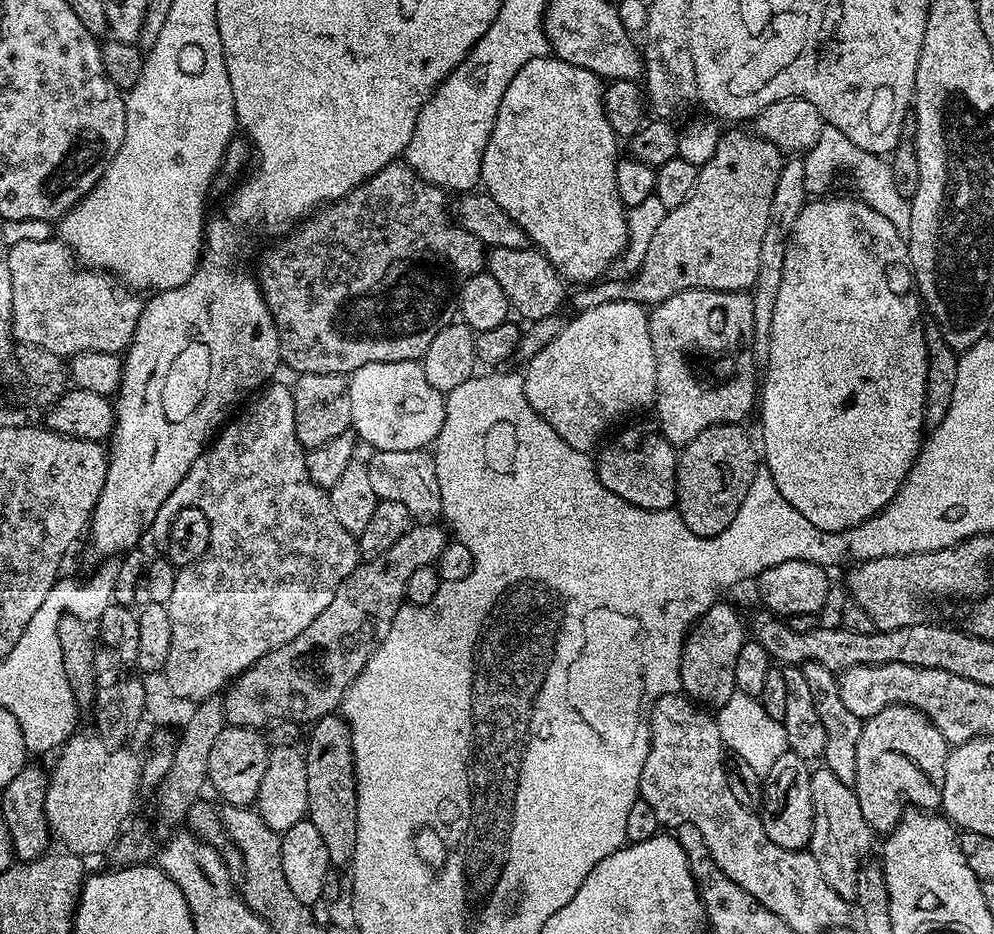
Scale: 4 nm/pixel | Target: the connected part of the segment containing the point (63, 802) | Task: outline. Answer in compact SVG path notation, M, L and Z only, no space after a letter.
M73 734L71 738L59 749L58 757L60 756L60 761L57 762L53 768L50 768L50 775L48 778L48 789L46 790L46 798L44 799L44 813L48 819L48 831L53 837L56 836L60 839L59 847L65 852L73 852L75 856L81 858L89 858L88 856L96 856L99 852L107 853L109 849L115 845L118 837L121 835L122 829L125 827L124 819L132 812L132 803L136 800L136 788L141 787L140 783L140 766L142 763L141 757L135 756L132 752L127 752L124 746L113 747L114 750L111 752L107 748L105 741L101 739L99 735L92 734L92 736L80 736L81 734Z

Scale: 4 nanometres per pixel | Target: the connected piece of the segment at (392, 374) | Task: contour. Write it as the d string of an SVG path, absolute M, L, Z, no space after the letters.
M415 360L402 362L367 363L351 373L348 378L350 394L351 420L355 435L364 443L370 444L375 451L427 449L427 444L435 445L440 439L442 422L446 419L444 410L445 393L434 390L430 382L426 382L423 363Z

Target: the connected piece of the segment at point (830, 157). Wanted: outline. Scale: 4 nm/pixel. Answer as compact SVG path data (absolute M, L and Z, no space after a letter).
M825 127L822 134L818 134L818 142L810 146L808 152L803 153L804 169L806 170L806 190L810 194L824 194L836 180L839 172L845 172L852 179L852 184L856 187L859 199L866 206L870 206L874 212L880 212L882 218L892 216L893 226L902 224L902 220L910 218L911 203L906 202L905 197L896 194L894 186L894 174L892 165L884 156L875 156L873 152L862 150L842 134L842 130Z

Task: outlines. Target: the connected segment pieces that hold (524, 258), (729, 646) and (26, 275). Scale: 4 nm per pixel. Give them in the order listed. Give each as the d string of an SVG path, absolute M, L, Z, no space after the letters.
M535 247L526 248L492 248L486 256L486 271L498 282L506 294L511 311L521 316L524 322L546 318L561 311L566 304L566 281L547 256Z
M720 602L713 603L712 611L705 612L703 620L695 621L694 627L689 631L686 637L686 643L684 649L682 650L682 658L680 659L680 687L693 701L702 702L703 707L708 710L718 710L728 701L729 695L736 691L736 683L734 682L734 658L736 657L736 652L742 650L746 639L746 624L740 621L740 616L731 608L728 604L720 604Z
M63 240L15 241L8 257L14 290L12 335L20 344L38 346L65 358L79 352L120 354L131 344L145 301L121 290L109 273L81 266Z

